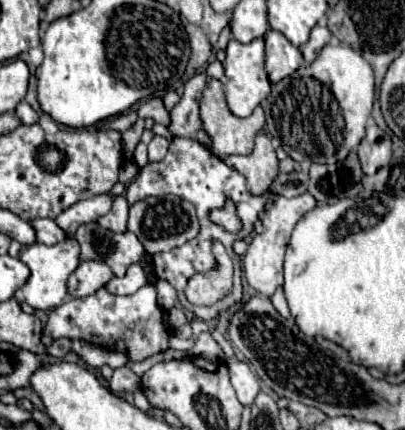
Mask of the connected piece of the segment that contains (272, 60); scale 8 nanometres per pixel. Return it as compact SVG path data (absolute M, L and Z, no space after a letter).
M270 29L264 37L266 41L266 71L272 83L294 73L302 63L302 53L296 45L292 45L280 31Z

